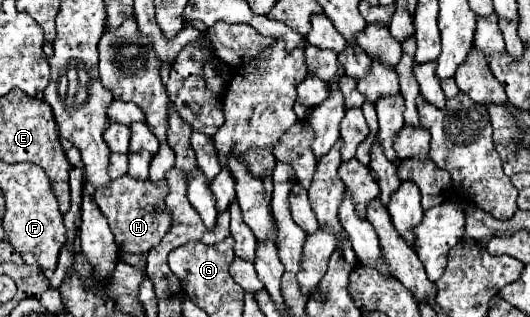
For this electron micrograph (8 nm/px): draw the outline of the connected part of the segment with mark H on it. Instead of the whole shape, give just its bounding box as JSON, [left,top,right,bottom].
[93,175,171,253]

